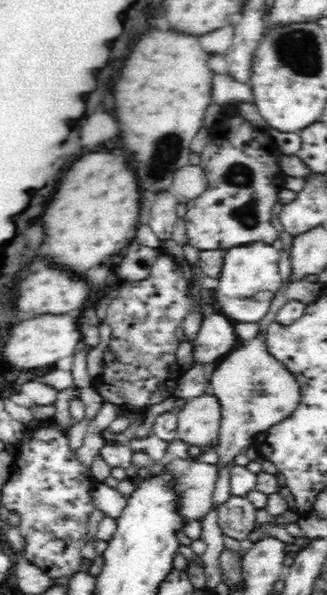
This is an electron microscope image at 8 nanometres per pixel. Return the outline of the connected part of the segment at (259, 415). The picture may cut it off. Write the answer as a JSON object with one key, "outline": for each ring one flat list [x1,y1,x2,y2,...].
{"outline":[[258,332,251,340,237,344,237,348,216,364,212,370,209,383,213,388,213,394,219,397,219,403,221,403,221,428,216,452,223,468,229,468,231,464,234,464,233,458,241,450,252,445,257,433,270,429,274,424,287,418,297,408,300,401,298,382,281,362,268,353,264,340,265,335]]}

